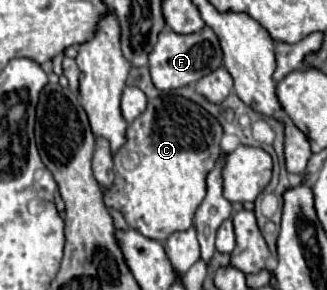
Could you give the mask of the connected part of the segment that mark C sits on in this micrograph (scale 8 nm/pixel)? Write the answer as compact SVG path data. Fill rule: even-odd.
M161 95L161 97L157 97L157 99L149 99L145 113L141 113L141 115L129 125L129 129L127 129L127 143L125 143L125 145L115 153L115 157L113 157L113 159L115 159L115 169L113 169L113 171L115 171L115 187L105 193L105 205L107 205L107 207L113 207L113 209L119 209L119 211L123 213L123 217L127 219L127 223L129 223L135 231L139 231L141 235L145 235L145 237L149 237L149 239L155 239L155 241L165 241L171 233L189 229L189 227L193 225L193 215L195 215L197 207L201 205L201 201L203 201L203 197L205 197L205 179L207 179L209 171L215 167L217 159L221 157L221 145L219 145L221 137L223 137L223 127L221 127L221 123L219 123L209 111L205 111L203 107L199 107L197 103L193 103L193 101L185 99L185 97L179 97L179 95Z

